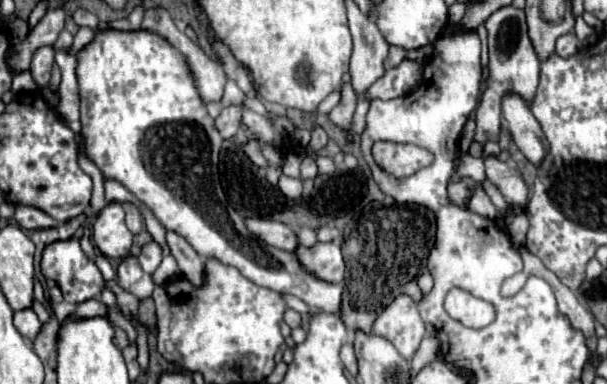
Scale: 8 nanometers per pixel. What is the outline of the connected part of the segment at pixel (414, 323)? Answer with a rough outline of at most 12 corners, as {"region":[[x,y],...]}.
{"region":[[399,294],[373,332],[411,358],[425,324],[411,296]]}

